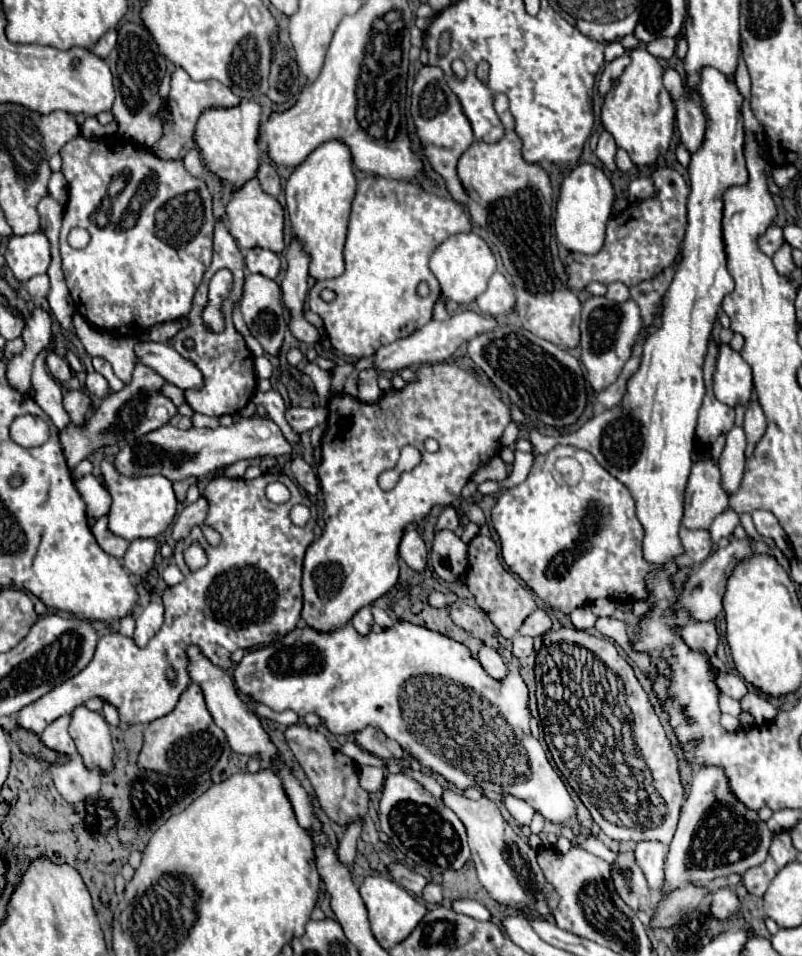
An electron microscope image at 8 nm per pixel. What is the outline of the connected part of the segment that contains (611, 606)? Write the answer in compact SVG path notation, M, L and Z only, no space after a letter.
M601 598L591 604L592 612L597 617L612 616L616 610L616 601L610 598Z

